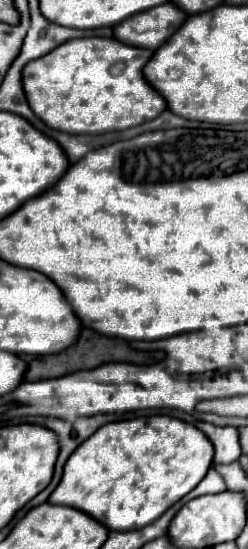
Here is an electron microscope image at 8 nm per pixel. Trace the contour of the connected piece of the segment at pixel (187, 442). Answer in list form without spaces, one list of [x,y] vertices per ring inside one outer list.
[[[170,415],[134,417],[102,425],[66,461],[60,485],[48,501],[96,517],[112,531],[142,529],[190,493],[212,467],[214,447],[192,423]]]

